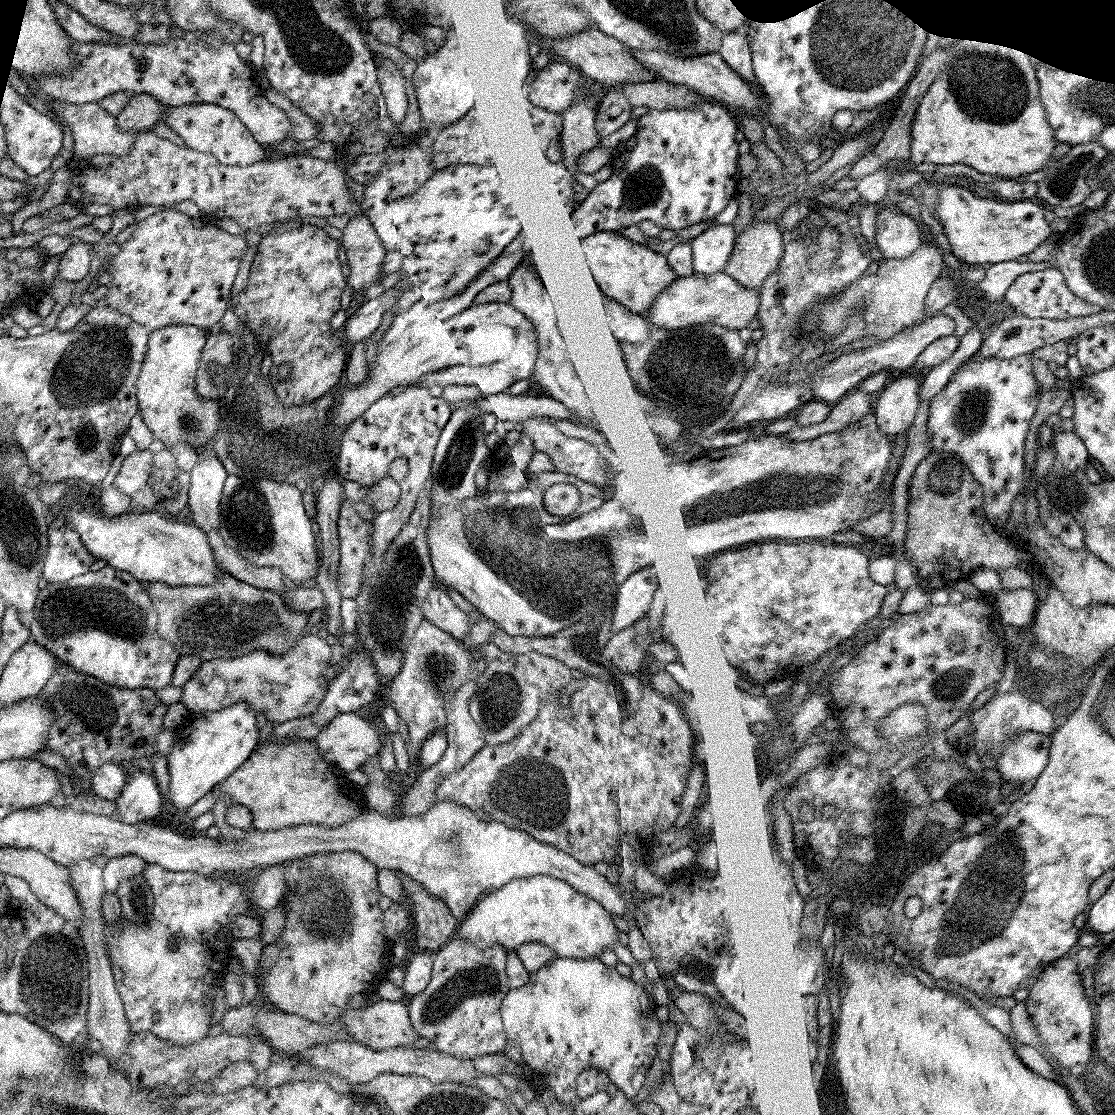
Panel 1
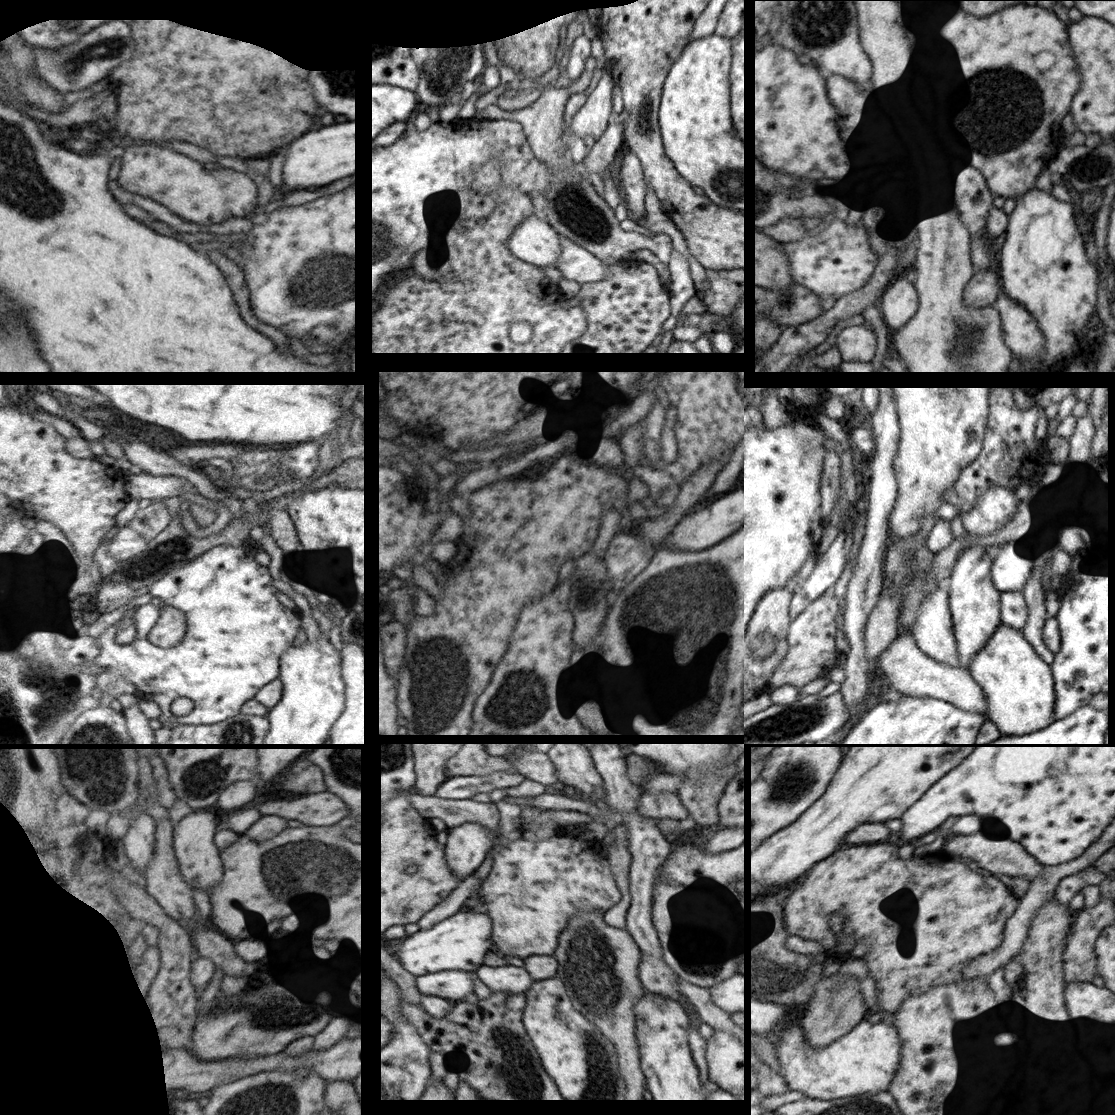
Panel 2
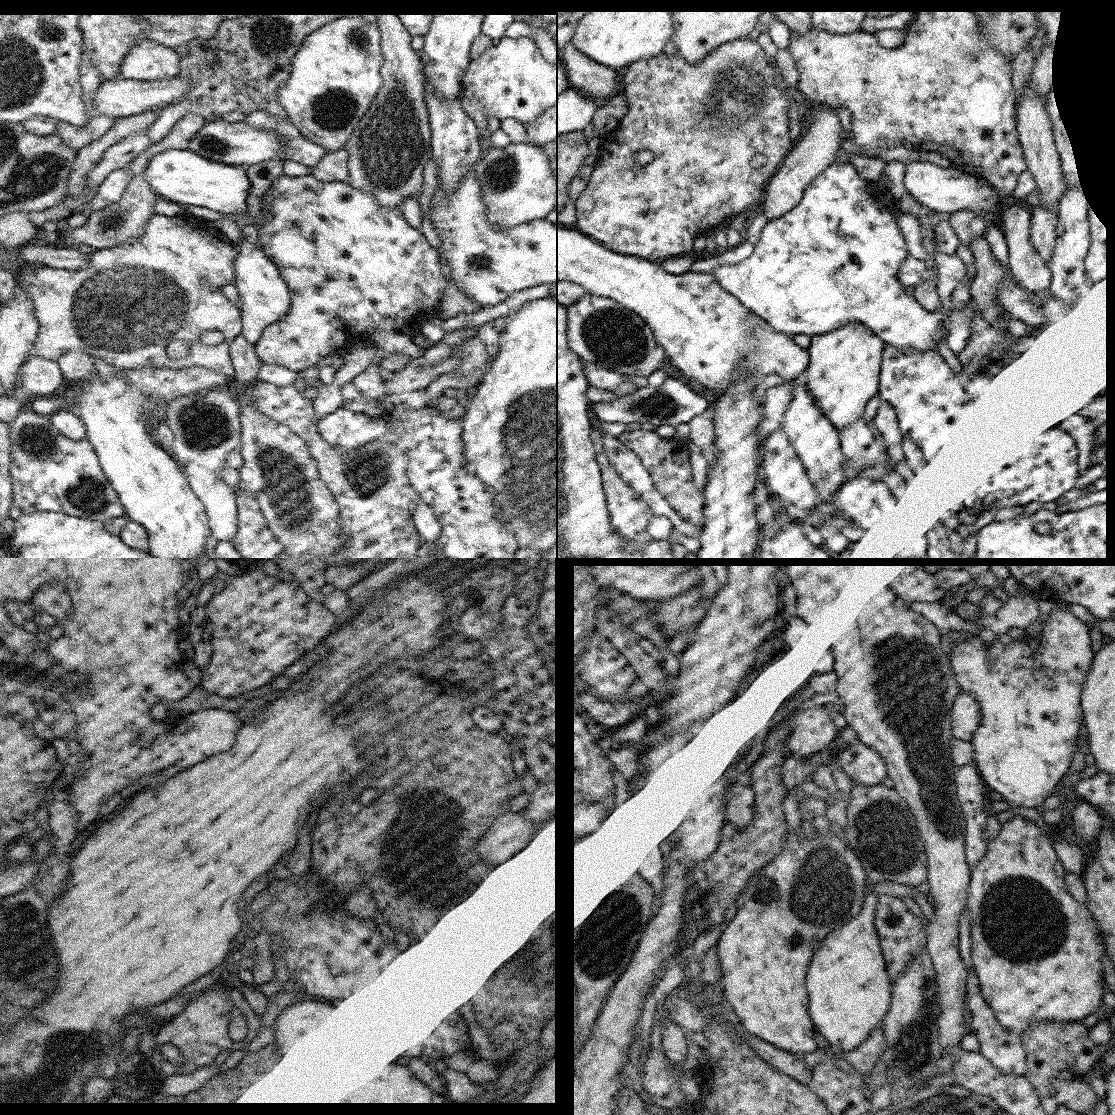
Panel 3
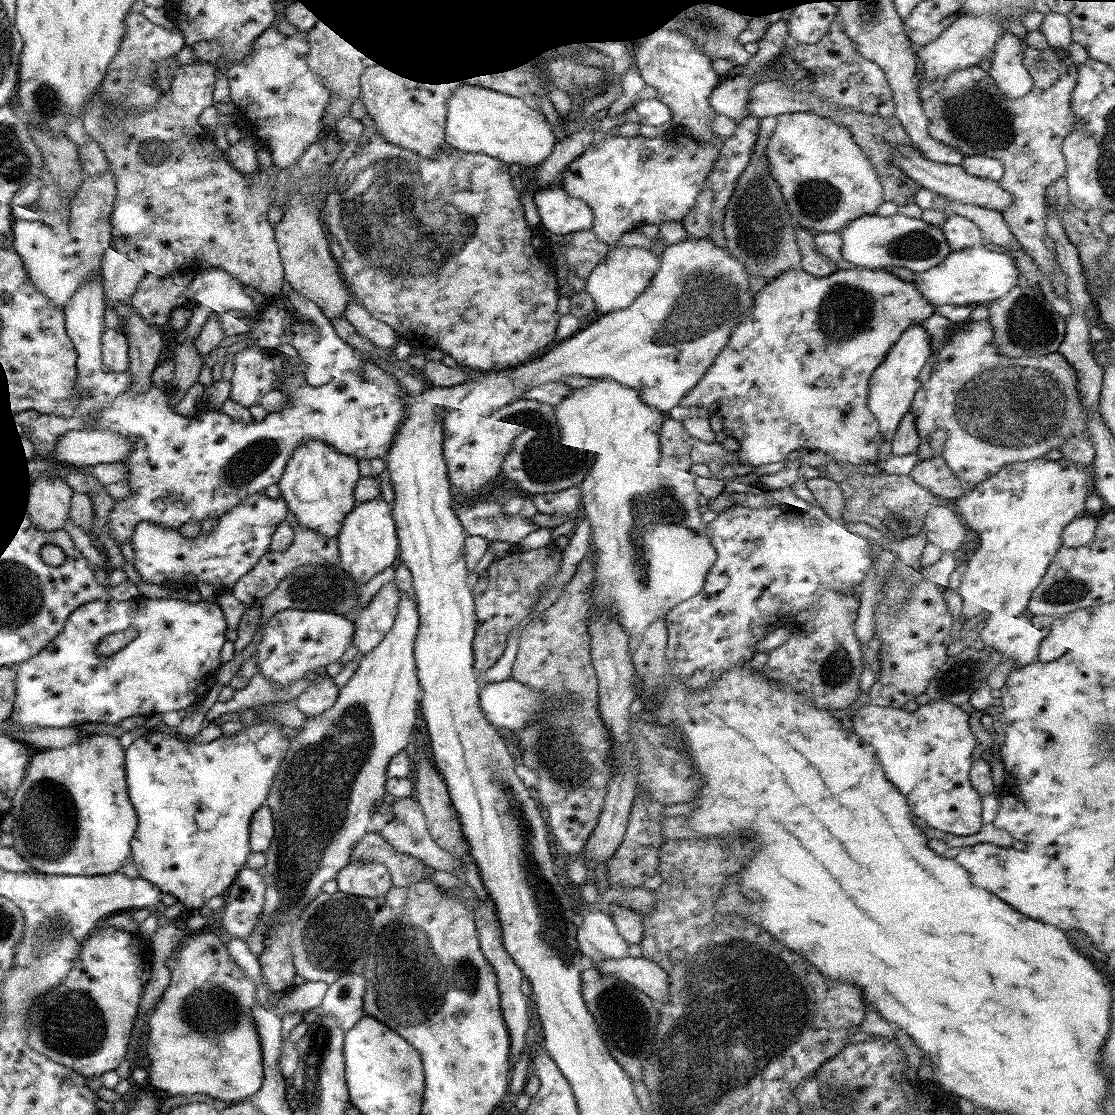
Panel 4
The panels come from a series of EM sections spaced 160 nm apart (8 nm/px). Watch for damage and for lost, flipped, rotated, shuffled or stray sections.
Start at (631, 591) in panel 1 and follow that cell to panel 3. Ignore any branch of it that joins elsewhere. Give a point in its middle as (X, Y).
(650, 581)

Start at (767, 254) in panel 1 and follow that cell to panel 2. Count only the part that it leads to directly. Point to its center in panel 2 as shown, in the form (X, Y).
(995, 506)

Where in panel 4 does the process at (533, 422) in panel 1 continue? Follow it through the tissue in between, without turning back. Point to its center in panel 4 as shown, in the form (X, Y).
(505, 595)

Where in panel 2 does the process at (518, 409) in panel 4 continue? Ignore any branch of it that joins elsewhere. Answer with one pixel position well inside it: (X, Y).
(797, 772)

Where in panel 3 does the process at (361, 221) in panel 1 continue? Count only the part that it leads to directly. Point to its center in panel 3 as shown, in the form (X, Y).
(815, 150)

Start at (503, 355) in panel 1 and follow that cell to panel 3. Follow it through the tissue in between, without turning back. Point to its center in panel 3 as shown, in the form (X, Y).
(706, 333)

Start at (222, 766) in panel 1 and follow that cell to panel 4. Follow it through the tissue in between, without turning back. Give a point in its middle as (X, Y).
(976, 276)

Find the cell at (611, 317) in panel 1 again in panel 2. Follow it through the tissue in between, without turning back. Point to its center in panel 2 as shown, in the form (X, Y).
(934, 631)

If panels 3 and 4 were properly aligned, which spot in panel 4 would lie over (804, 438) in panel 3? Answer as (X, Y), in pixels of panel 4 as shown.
(370, 564)

